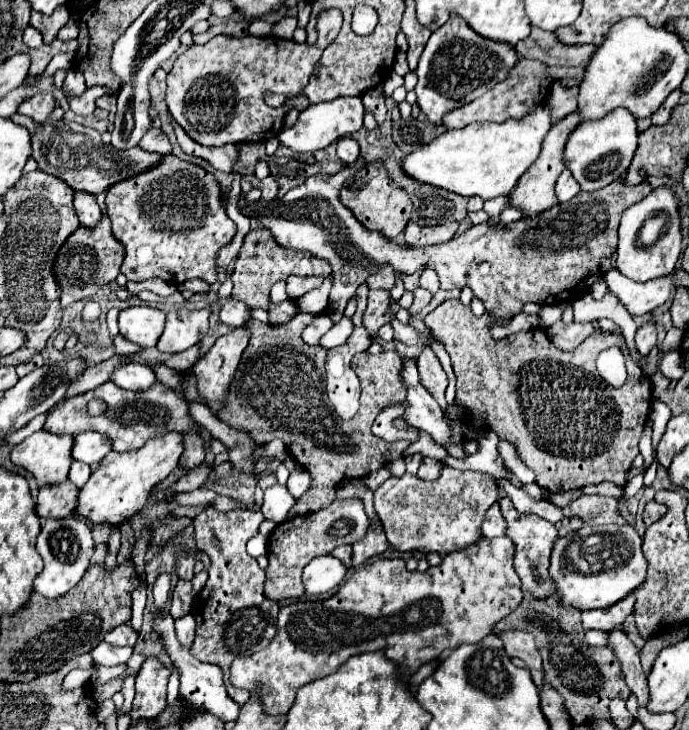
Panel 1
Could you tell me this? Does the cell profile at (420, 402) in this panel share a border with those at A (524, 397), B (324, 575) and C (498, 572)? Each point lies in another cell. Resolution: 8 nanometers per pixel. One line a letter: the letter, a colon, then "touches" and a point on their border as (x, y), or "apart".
A: apart
B: apart
C: apart

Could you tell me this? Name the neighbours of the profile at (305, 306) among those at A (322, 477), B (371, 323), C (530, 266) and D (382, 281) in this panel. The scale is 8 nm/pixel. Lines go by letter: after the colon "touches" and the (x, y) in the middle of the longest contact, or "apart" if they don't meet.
A: touches (306, 313)
B: apart
C: touches (329, 293)
D: apart

